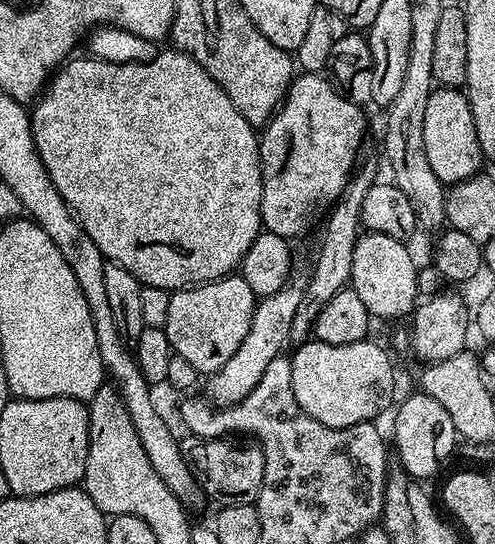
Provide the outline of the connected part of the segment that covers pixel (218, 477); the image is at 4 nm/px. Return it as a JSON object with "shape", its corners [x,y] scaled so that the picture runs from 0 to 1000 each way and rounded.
{"shape":[[[378,803],[378,809],[372,805],[368,813],[364,813],[362,824],[370,835],[372,847],[382,855],[382,862],[390,869],[390,877],[398,884],[398,892],[410,901],[410,908],[420,919],[428,917],[428,921],[434,923],[434,928],[440,928],[442,932],[461,932],[463,928],[509,928],[515,919],[523,915],[523,908],[527,906],[527,892],[531,890],[531,879],[535,877],[535,840],[531,838],[531,824],[523,818],[507,818],[515,822],[481,822],[479,816],[465,814],[465,811],[469,809],[459,803],[436,807],[400,807],[392,803]]]}

